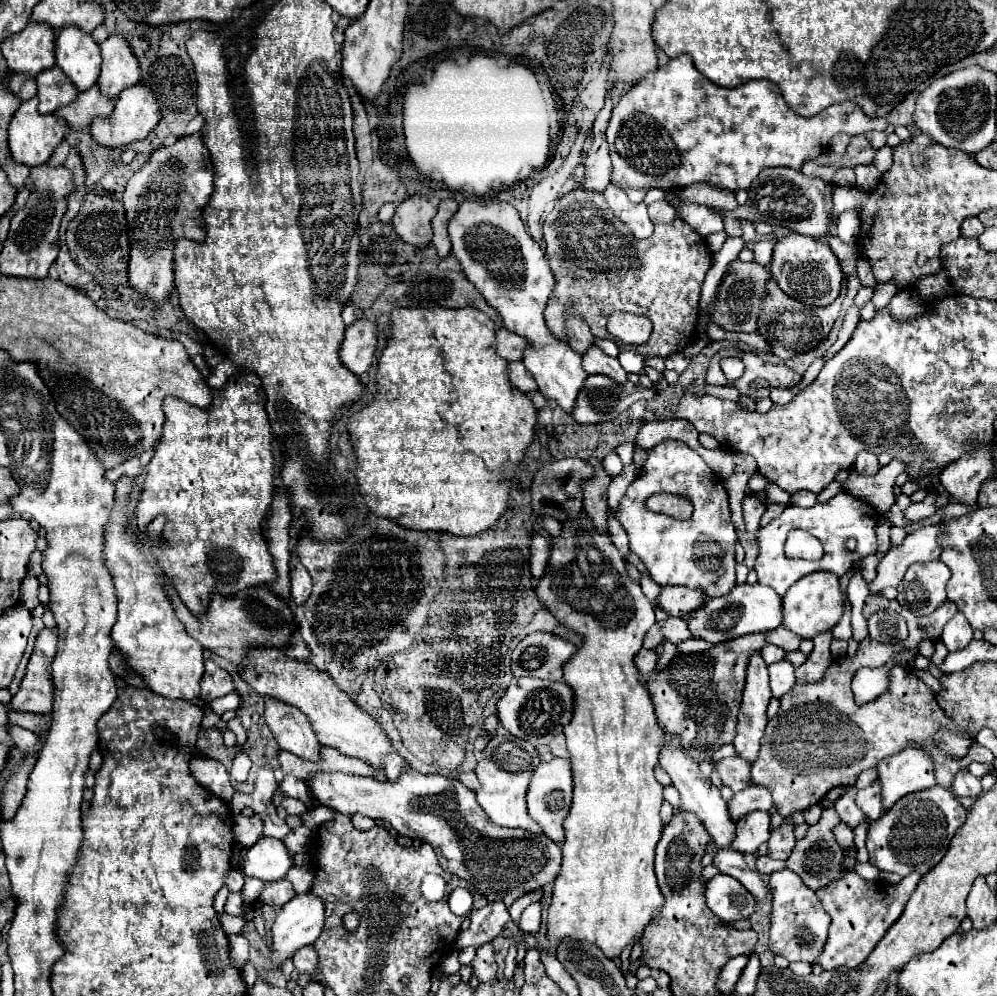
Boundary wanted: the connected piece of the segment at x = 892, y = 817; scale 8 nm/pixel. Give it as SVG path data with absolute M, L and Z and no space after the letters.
M935 785L917 793L909 793L897 801L881 819L869 821L867 827L867 851L869 863L883 871L893 871L905 877L911 871L927 873L945 855L951 837L965 823L967 809L955 799L951 789Z

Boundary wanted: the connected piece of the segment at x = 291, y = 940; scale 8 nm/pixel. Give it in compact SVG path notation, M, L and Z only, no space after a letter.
M313 891L293 897L281 907L273 923L273 965L279 967L285 959L293 957L293 951L303 945L315 943L325 925L325 901Z

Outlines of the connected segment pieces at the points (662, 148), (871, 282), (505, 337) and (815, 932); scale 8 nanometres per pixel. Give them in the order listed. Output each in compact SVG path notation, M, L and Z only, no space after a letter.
M679 55L675 59L669 59L667 65L647 73L635 85L627 87L619 103L613 107L607 127L607 141L613 161L611 183L625 189L627 197L633 203L643 201L645 193L651 187L671 191L689 187L693 183L709 183L719 191L735 193L739 189L749 189L753 179L765 167L801 169L805 161L825 153L829 149L829 141L837 133L859 135L871 129L885 131L885 127L885 117L869 119L853 101L831 105L815 117L801 117L787 107L783 93L775 83L765 79L753 79L733 89L719 87L707 81L707 77L703 77L695 69L691 57Z
M857 253L857 277L859 277L861 285L871 287L871 289L877 287L877 281L875 281L875 277L871 273L871 267L867 265L867 261L859 261L859 253Z
M501 327L497 329L497 353L499 357L507 359L507 361L521 361L523 359L523 351L529 347L527 339Z
M781 869L769 875L769 885L773 893L773 913L771 913L771 937L769 949L777 955L783 955L789 961L807 961L815 963L819 949L823 949L823 941L827 941L829 917L823 911L817 895L799 881L799 875L789 869Z

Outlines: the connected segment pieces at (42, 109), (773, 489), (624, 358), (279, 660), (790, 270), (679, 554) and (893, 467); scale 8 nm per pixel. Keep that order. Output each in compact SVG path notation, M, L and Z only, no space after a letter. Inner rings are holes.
M51 67L41 71L37 77L37 97L39 97L39 113L55 113L59 107L69 105L77 97L77 89L63 77L59 67Z
M770 483L763 490L764 493L767 493L767 498L771 502L781 503L781 504L789 504L790 502L790 494L781 489L775 483Z
M621 351L617 359L621 361L621 367L623 367L627 373L640 374L643 365L645 365L645 359L643 359L639 353L635 353L635 351Z
M255 649L255 653L249 653L247 661L239 667L239 673L257 693L299 707L309 717L321 745L329 745L347 757L357 757L369 763L373 769L383 771L389 783L395 783L407 769L407 761L397 753L379 721L341 691L329 673L319 671L313 663L287 657L279 649Z
M797 233L781 237L773 251L771 275L783 293L809 307L827 307L841 293L841 281L843 281L841 265L833 255L833 251L821 239L815 237L797 235Z
M667 439L653 447L649 451L649 457L645 465L641 467L639 477L629 485L617 513L619 523L629 535L629 551L635 553L645 569L649 571L651 579L659 583L661 587L665 585L687 585L687 587L701 587L707 591L707 599L711 597L721 597L735 585L735 543L737 543L737 533L731 523L731 511L729 511L729 497L723 487L723 481L709 469L709 465L693 451L689 449L683 441ZM655 493L673 493L681 495L691 501L693 505L693 515L687 521L663 515L663 513L651 513L645 509L645 499L655 495Z
M891 461L873 477L851 471L851 477L843 483L843 487L853 497L859 497L861 501L869 503L875 511L885 513L895 503L895 497L893 497L895 479L907 471L905 467L907 465L901 461Z

